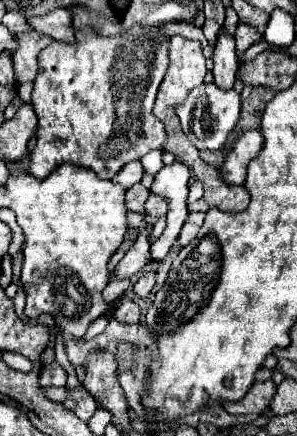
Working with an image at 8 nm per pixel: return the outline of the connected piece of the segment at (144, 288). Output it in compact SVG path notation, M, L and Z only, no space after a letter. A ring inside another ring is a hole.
M148 271L134 283L134 293L140 295L140 297L148 297L154 283L156 283L156 271Z

